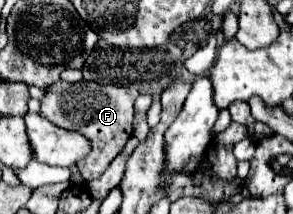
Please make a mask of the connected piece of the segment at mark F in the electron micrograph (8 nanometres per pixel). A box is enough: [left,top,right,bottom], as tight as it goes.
[41,81,139,181]

